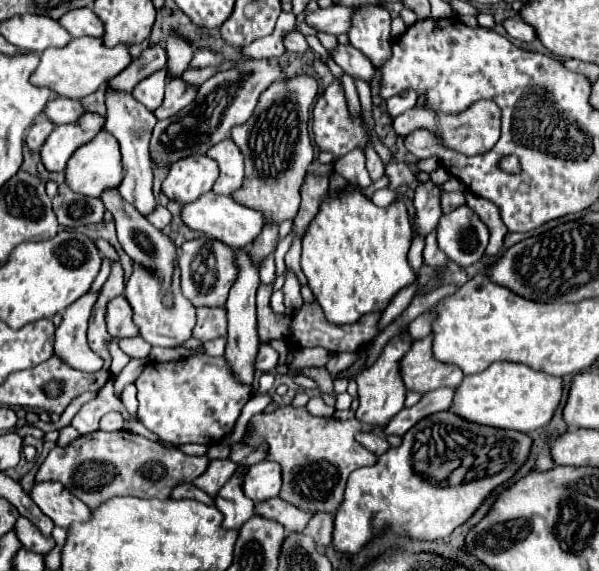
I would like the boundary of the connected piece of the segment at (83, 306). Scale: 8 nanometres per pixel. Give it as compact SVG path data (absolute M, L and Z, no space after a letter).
M85 293L77 299L63 315L63 323L55 333L55 355L67 363L71 369L81 371L99 371L103 361L89 349L85 331L91 307L97 299L97 293Z

